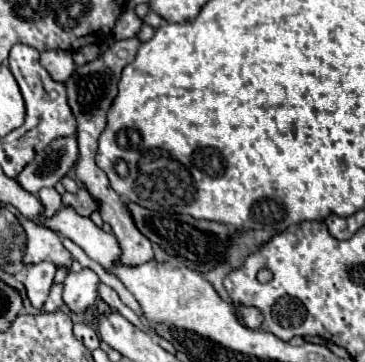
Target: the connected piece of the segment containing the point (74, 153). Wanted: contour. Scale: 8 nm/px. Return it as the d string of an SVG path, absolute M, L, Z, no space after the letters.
M60 137L60 139L52 141L46 151L38 153L36 159L34 159L34 163L30 163L30 165L16 177L16 181L18 181L18 185L20 185L22 189L26 189L26 191L30 191L30 193L34 193L34 195L36 195L42 187L54 187L58 181L63 184L66 191L76 193L79 189L78 184L66 175L66 173L74 167L76 159L78 159L78 143L76 143L76 139L74 139L74 137Z

